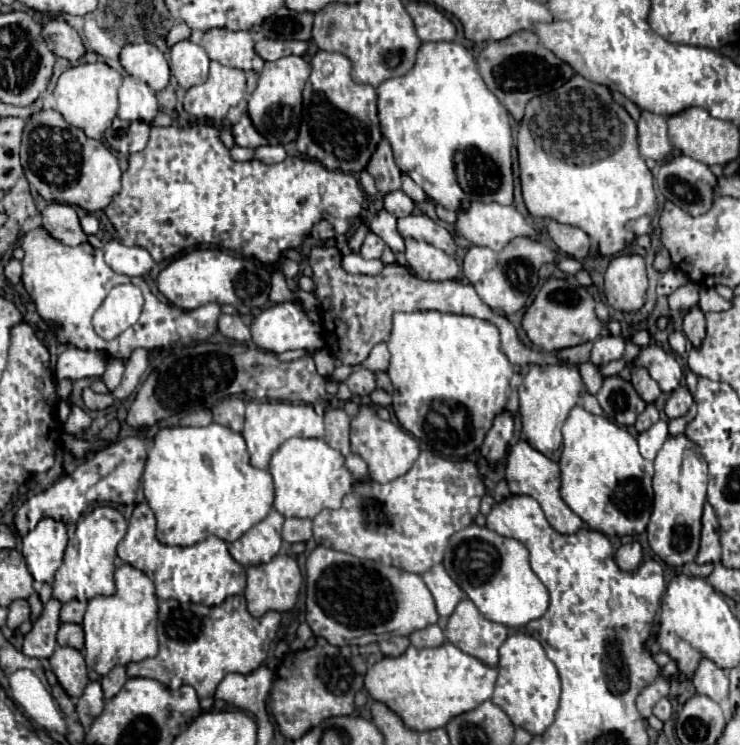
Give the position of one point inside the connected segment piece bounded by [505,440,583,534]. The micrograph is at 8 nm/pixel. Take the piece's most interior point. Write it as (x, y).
(528, 471)

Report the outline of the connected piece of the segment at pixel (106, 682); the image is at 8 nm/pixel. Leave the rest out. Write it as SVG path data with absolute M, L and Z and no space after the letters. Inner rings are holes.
M115 666L107 676L101 678L101 686L105 692L105 698L113 698L123 684L127 682L127 674L125 674L125 666Z

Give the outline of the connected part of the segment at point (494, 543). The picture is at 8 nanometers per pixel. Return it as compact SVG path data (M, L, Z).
M471 524L449 540L443 566L461 590L475 602L479 612L507 628L519 628L541 618L549 606L549 592L529 566L529 550L523 542L505 538L485 526Z

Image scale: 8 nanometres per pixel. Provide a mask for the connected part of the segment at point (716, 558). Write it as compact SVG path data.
M705 504L703 508L703 518L701 518L701 548L695 558L697 564L719 564L721 562L721 544L719 544L719 524L717 516L711 508L711 504Z

